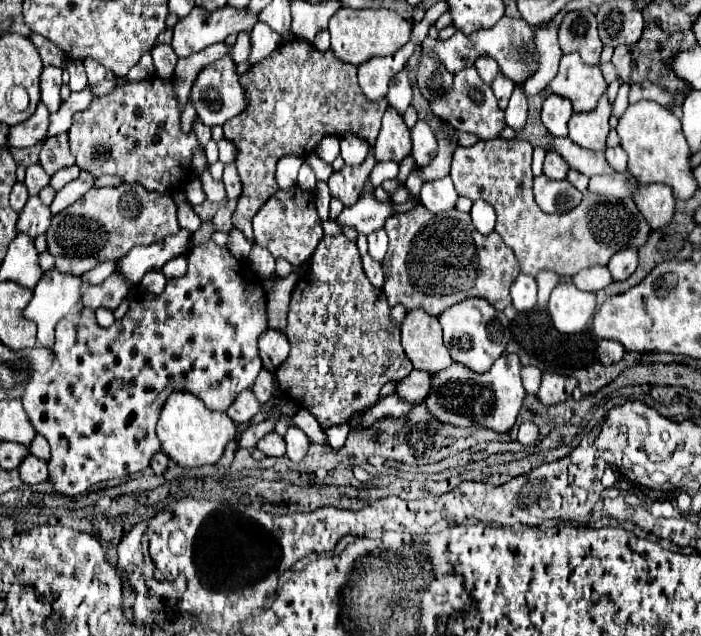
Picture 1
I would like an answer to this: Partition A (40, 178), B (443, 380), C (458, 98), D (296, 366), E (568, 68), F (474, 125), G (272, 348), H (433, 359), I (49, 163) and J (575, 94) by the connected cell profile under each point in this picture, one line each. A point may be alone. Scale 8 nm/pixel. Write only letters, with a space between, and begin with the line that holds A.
A
B
C F
D
E J
G
H
I

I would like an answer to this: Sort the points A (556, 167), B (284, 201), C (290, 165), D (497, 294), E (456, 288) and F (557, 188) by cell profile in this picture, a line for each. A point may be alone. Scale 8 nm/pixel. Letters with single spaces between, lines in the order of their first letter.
A
B
C
D E
F

